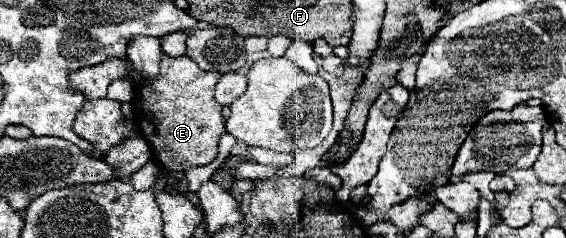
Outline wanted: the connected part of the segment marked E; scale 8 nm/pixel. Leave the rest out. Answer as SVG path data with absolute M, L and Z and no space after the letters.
M161 54L159 64L159 78L153 78L153 82L145 76L139 76L135 84L135 100L133 100L133 124L139 130L139 134L149 142L153 160L167 172L185 172L191 166L205 166L217 158L217 142L219 136L225 132L221 106L213 98L213 90L217 80L221 78L219 72L203 72L189 56L177 56L171 58L167 54Z

